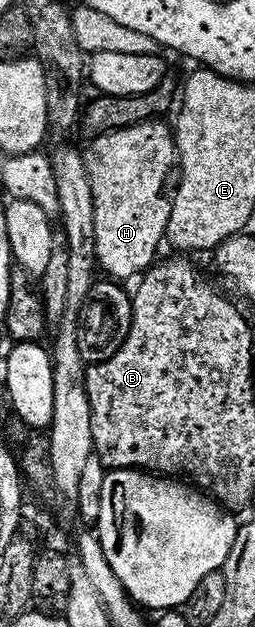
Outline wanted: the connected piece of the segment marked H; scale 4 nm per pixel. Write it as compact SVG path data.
M163 119L146 121L137 127L118 129L104 137L94 138L85 149L89 183L93 189L95 204L95 256L100 270L103 269L108 278L119 283L127 283L130 277L138 278L146 274L156 264L155 252L159 244L164 244L169 219L171 218L172 202L163 198L167 189L167 176L177 165L177 146L172 126Z

